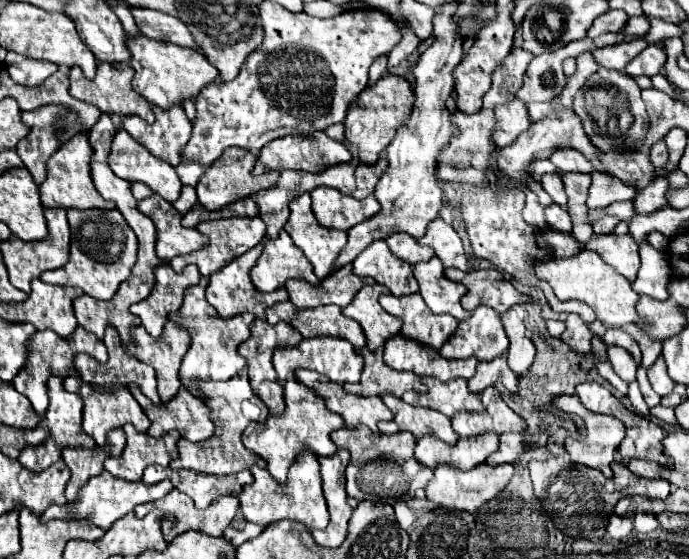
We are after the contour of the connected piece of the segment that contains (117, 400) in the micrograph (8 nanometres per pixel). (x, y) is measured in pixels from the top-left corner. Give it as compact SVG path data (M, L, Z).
M64 379L64 387L68 391L74 391L82 397L84 401L84 411L82 411L82 425L84 425L84 431L96 441L98 447L104 447L106 445L106 435L110 429L116 429L116 427L124 427L126 423L132 423L134 427L138 427L138 431L146 431L150 427L150 421L148 417L144 415L142 407L138 405L138 401L130 395L130 391L126 387L120 387L116 393L102 393L98 391L96 387L84 383L84 381L74 381L74 379Z

